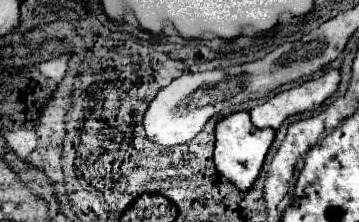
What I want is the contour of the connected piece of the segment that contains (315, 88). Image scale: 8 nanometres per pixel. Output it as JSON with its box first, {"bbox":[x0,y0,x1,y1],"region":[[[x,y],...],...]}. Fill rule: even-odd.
{"bbox":[250,69,340,129],"region":[[[332,69],[316,79],[300,83],[288,91],[282,91],[272,99],[268,99],[266,103],[260,103],[250,109],[252,123],[260,129],[264,127],[278,129],[286,117],[322,105],[338,89],[338,83],[340,73]]]}

